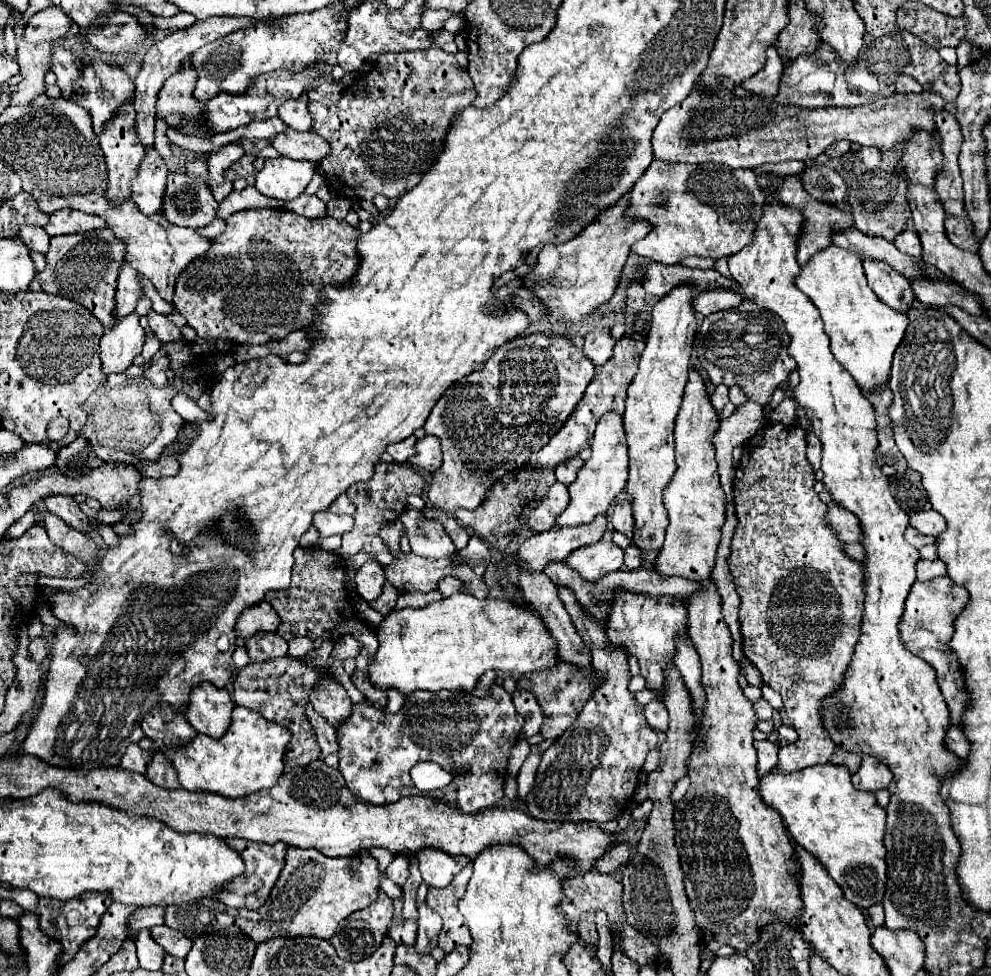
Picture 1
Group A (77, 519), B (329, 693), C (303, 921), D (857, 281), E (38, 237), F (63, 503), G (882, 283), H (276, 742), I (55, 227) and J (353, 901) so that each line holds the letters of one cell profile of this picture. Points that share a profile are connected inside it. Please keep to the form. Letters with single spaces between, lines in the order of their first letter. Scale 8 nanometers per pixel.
A F
B
C J
D
E
G
H
I

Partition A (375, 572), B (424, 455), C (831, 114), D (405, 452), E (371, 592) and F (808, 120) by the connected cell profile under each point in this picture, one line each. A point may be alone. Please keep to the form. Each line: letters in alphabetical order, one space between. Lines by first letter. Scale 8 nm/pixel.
A E
B
C F
D

